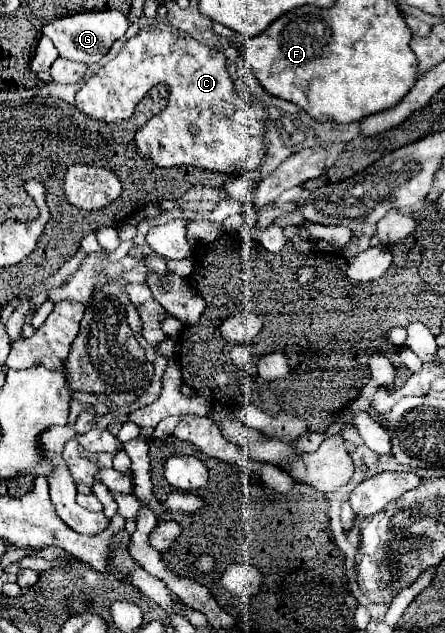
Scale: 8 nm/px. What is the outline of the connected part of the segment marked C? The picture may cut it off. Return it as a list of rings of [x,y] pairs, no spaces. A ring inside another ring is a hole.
[[[156,24],[152,28],[140,30],[134,38],[130,38],[114,60],[110,60],[94,76],[86,80],[86,84],[76,94],[76,108],[104,122],[128,120],[128,116],[136,112],[140,100],[156,84],[166,84],[170,88],[170,94],[168,94],[166,108],[160,114],[152,116],[148,124],[144,124],[134,136],[134,142],[142,156],[148,156],[150,160],[154,160],[154,164],[162,168],[184,164],[184,166],[194,166],[194,168],[204,168],[214,172],[226,172],[226,174],[250,172],[260,166],[264,154],[262,134],[264,134],[264,122],[268,118],[266,110],[250,108],[250,102],[236,94],[232,78],[226,72],[226,60],[222,52],[196,42],[186,32],[176,30],[168,24]],[[190,124],[194,124],[200,130],[200,134],[190,134]]]

